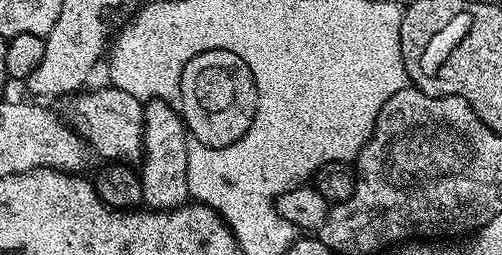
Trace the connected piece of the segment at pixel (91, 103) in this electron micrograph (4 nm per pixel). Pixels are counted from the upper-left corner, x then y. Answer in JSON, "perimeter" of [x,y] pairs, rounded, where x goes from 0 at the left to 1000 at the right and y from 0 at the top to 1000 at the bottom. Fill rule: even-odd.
{"perimeter":[[[209,333],[189,357],[163,361],[151,376],[147,486],[171,545],[175,573],[189,584],[213,631],[273,639],[285,608],[285,416],[287,408],[223,333]]]}

